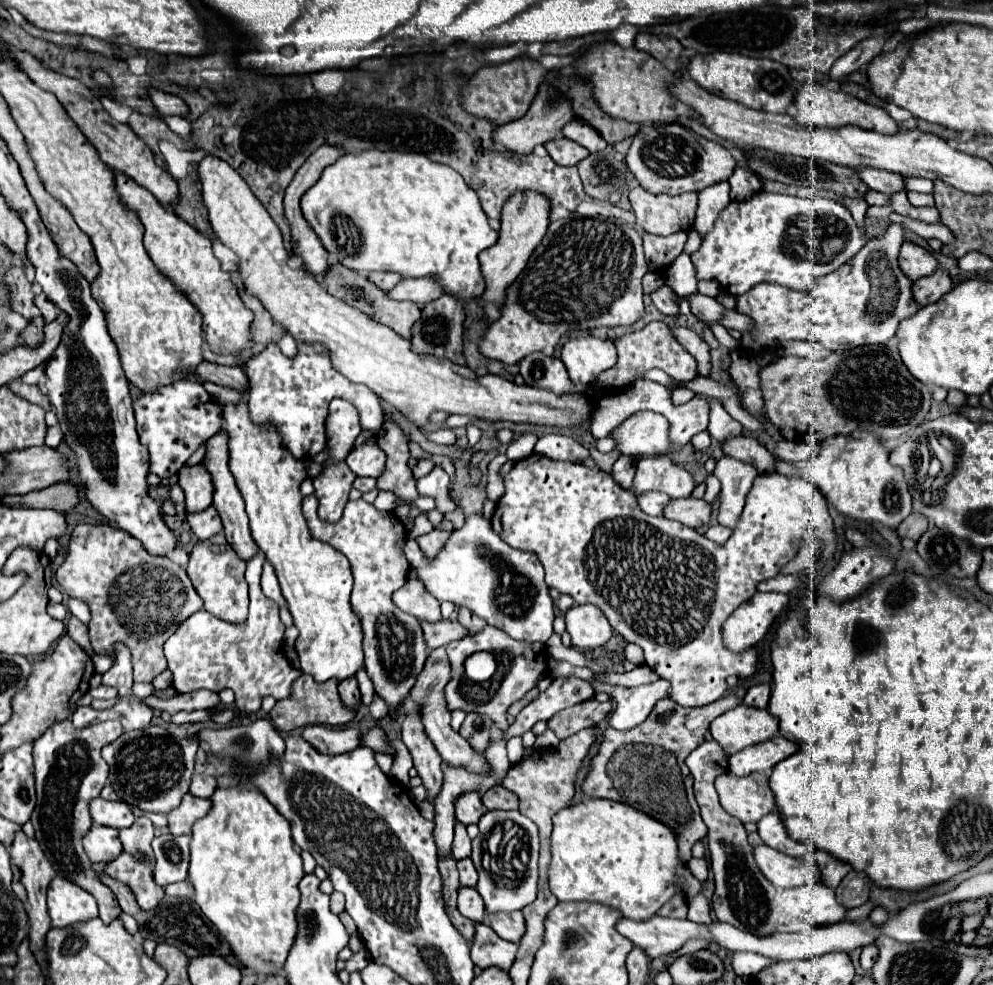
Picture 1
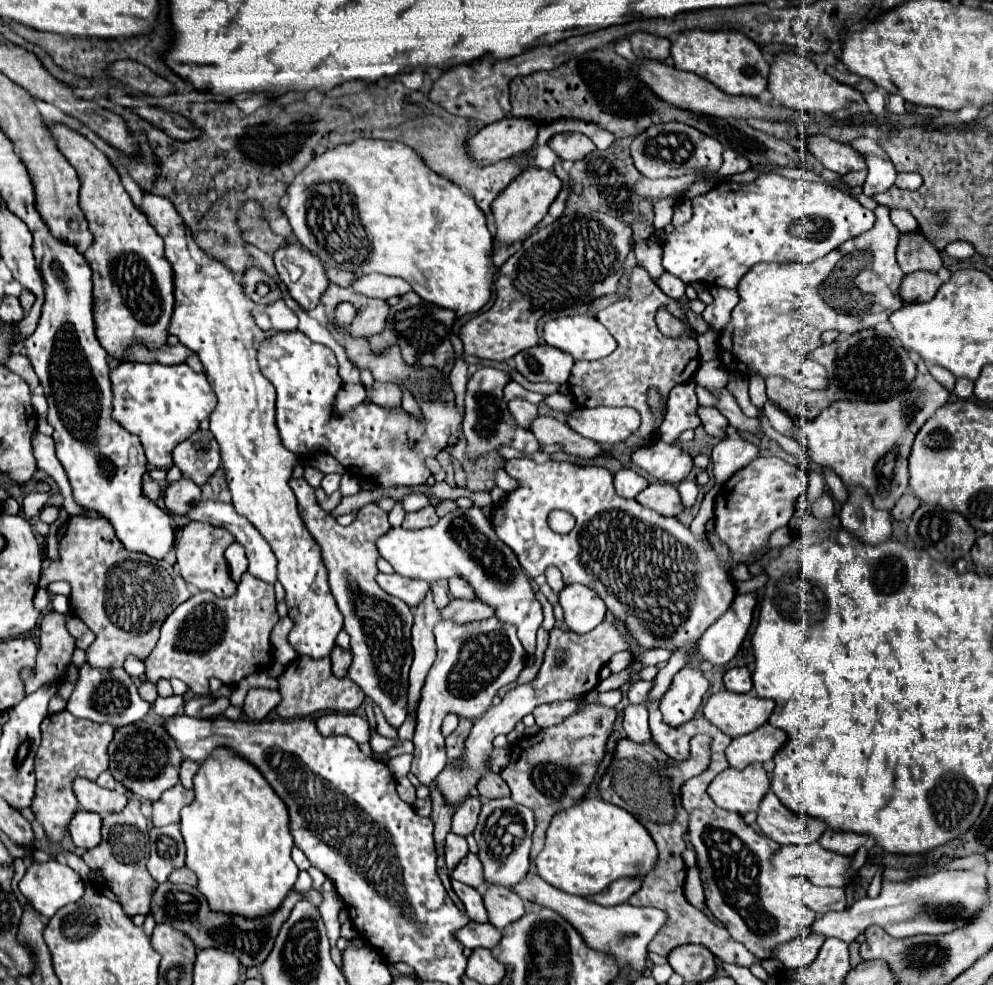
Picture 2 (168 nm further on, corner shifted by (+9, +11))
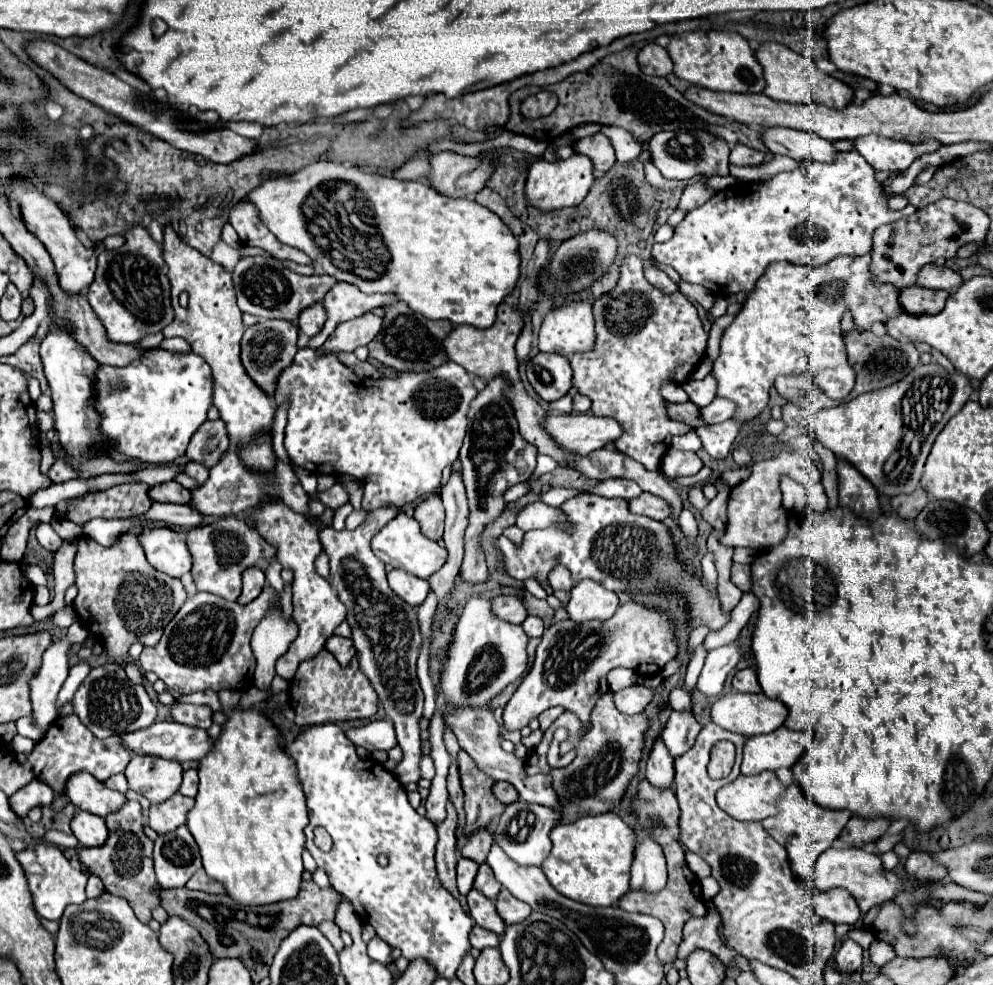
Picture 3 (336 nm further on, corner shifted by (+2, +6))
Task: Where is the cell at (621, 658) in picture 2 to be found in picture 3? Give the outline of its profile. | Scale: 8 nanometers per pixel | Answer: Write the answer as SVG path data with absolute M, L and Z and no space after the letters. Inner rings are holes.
M614 668L608 672L608 684L610 684L612 692L636 684L636 678L638 678L638 674L630 668Z

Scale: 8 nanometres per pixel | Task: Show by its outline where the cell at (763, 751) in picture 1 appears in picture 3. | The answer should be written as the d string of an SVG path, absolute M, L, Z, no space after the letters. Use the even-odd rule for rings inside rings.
M780 726L778 730L762 736L752 736L744 744L744 760L742 760L742 774L760 774L764 770L778 770L778 768L790 768L794 766L806 748L812 744L812 734L808 732L794 732L786 726Z

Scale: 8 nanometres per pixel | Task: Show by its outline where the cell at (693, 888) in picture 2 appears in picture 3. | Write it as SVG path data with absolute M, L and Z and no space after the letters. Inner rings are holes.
M708 906L708 912L704 916L690 918L684 926L684 936L682 936L682 944L678 950L678 958L684 960L692 950L704 948L712 952L714 956L718 956L724 966L738 968L736 958L740 954L730 950L730 946L720 938L720 926L722 926L722 916L712 906Z

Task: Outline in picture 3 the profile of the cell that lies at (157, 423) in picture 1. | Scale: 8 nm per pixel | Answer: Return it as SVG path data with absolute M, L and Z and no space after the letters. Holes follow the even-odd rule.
M152 348L144 358L124 366L100 366L96 372L96 408L102 416L102 430L112 438L120 452L154 464L169 465L173 460L184 456L184 450L192 438L192 434L206 422L206 412L212 406L212 370L210 366L196 354L174 354L162 348Z

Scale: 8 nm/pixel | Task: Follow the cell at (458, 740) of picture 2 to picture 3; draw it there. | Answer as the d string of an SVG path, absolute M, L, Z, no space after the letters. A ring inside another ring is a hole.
M460 750L456 762L460 770L460 782L464 788L464 810L466 810L464 834L468 834L476 828L488 826L490 820L498 818L500 812L504 810L504 804L498 802L490 790L494 780L476 768L468 752Z

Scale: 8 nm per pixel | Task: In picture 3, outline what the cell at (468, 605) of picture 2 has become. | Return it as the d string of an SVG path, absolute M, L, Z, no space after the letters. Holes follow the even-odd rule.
M500 594L500 596L492 598L492 612L494 612L496 618L512 622L512 624L522 624L524 618L528 616L522 602L516 596L510 596L510 594L508 596Z

